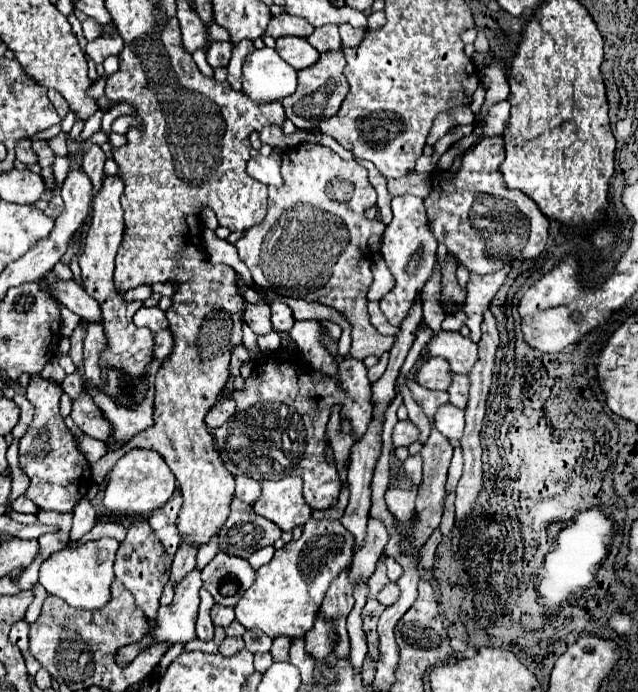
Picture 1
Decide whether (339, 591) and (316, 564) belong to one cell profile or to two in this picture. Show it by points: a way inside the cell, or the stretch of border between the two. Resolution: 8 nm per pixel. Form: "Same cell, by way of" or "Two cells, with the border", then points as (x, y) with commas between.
Two cells, with the border (304, 638), (304, 635), (314, 627), (314, 623), (317, 621), (326, 591), (330, 588), (332, 581), (339, 575), (339, 572), (349, 570)

